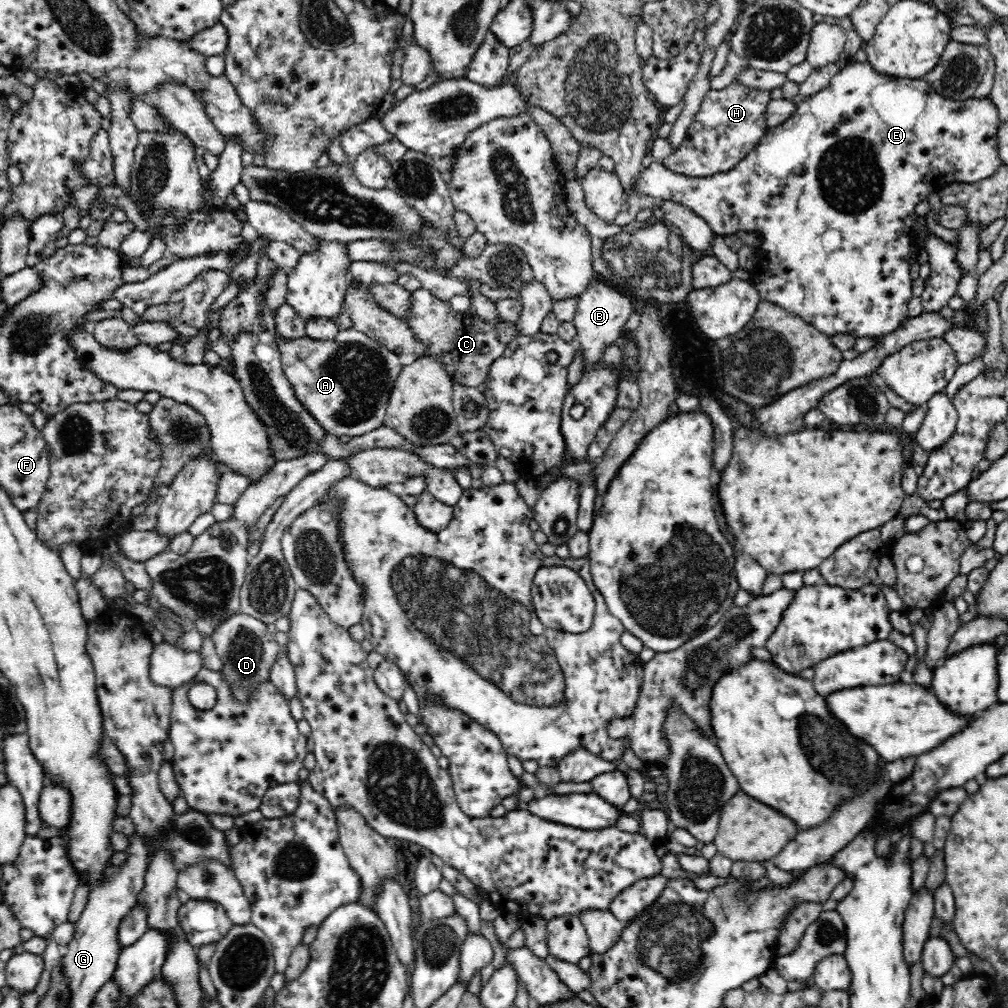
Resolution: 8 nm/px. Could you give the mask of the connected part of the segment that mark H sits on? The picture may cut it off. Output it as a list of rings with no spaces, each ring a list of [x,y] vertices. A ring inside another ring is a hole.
[[[738,81],[722,90],[710,89],[702,99],[699,111],[688,127],[680,148],[667,156],[662,164],[676,174],[688,177],[704,178],[728,172],[768,132],[765,112],[771,100],[770,91],[747,88]]]

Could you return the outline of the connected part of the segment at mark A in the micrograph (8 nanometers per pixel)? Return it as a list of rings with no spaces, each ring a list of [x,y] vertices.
[[[342,330],[332,341],[306,336],[286,341],[277,334],[281,365],[299,402],[310,411],[312,418],[334,436],[362,436],[383,425],[389,397],[402,362],[396,352],[376,340],[356,331]]]

